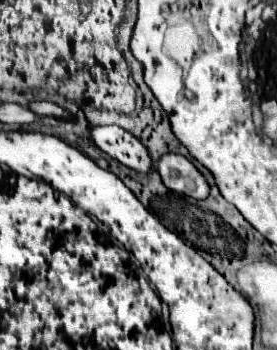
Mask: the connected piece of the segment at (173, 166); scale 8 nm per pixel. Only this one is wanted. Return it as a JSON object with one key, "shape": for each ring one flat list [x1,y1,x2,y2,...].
{"shape":[[164,154,156,164,158,174,166,188,178,194,188,194,196,200,204,200,210,194,210,186,204,174,182,154]]}

